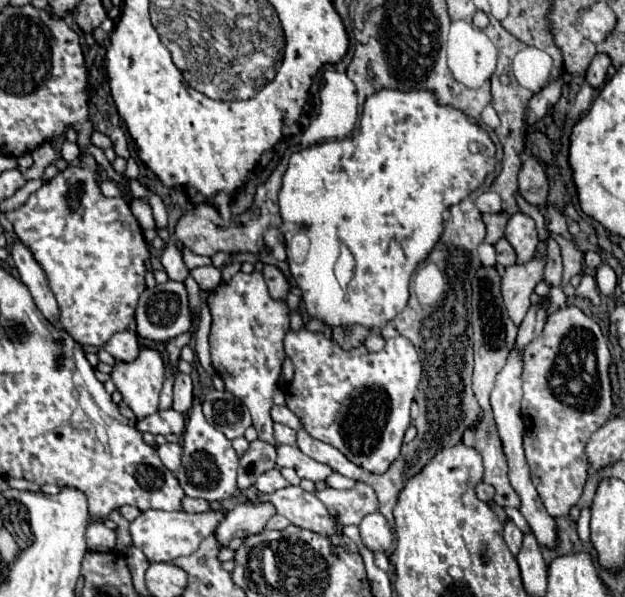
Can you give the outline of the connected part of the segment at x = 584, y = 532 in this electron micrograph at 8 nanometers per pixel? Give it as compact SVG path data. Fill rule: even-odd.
M581 509L579 521L577 521L577 533L583 543L590 541L590 509Z

